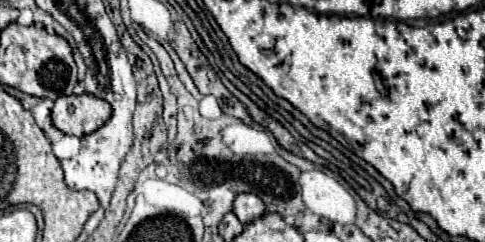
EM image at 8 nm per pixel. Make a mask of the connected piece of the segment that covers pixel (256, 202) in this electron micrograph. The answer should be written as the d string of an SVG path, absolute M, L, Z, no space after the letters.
M238 194L234 200L234 214L242 224L250 224L264 214L264 202L254 194Z

